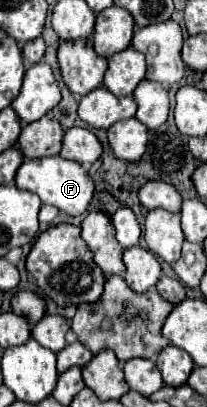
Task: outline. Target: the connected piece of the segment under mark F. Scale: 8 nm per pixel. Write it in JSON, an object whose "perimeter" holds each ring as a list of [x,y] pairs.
{"perimeter":[[[48,156],[48,158],[36,158],[36,160],[26,158],[16,172],[16,186],[20,190],[28,190],[36,194],[42,200],[42,204],[56,206],[58,210],[70,216],[84,214],[94,194],[94,182],[90,174],[78,162],[72,162],[60,156]]]}

